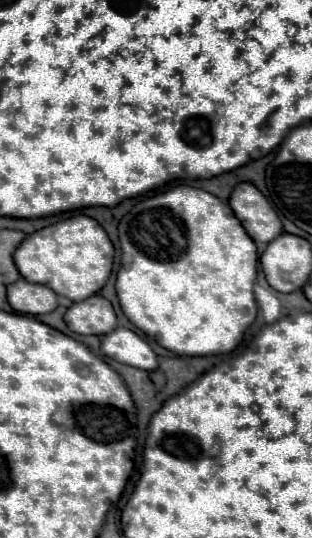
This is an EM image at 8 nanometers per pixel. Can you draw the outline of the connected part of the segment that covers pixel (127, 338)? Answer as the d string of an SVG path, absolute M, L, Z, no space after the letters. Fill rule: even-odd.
M125 327L107 333L101 341L101 351L119 363L145 371L155 371L159 365L153 349L135 331Z

